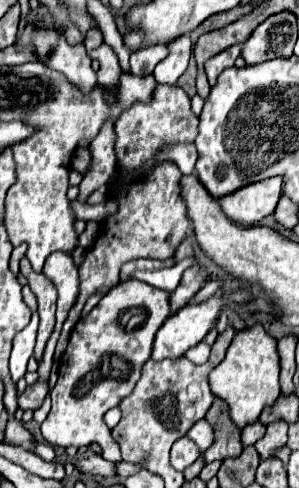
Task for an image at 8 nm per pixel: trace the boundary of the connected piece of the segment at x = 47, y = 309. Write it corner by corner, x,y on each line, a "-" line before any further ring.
26,258
20,260
20,272
28,278
28,286
34,292
36,300
38,300
38,314
40,314
40,326
38,326
38,338
36,338
36,346
34,346
34,358
42,360
42,352
46,346
46,340
52,334
54,328
54,312
56,312
56,286
52,280
48,280
44,274
36,274
30,268
30,262

